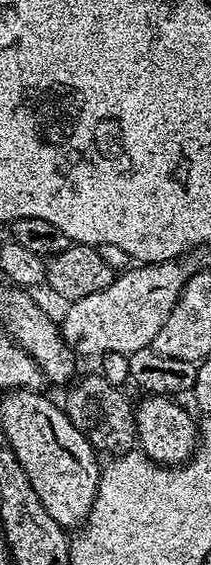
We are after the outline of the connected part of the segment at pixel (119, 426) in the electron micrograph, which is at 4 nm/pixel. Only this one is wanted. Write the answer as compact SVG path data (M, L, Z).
M93 372L86 378L78 377L68 387L63 401L65 415L83 432L83 436L93 445L94 450L102 455L116 456L125 454L138 445L135 406L129 403L125 390L112 386L99 372Z

